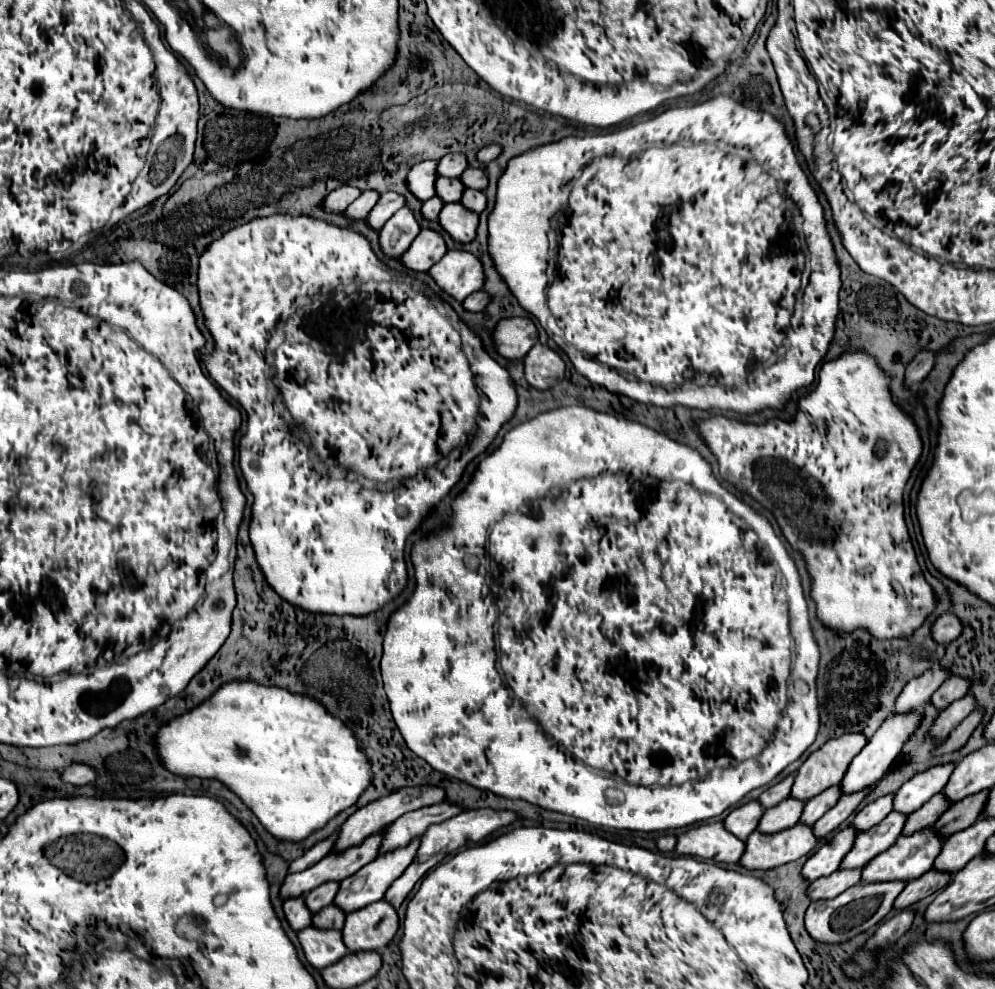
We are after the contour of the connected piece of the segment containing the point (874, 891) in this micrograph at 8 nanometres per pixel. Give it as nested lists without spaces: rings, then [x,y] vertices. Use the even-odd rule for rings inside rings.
[[[890,880],[890,882],[876,882],[876,884],[864,884],[858,882],[856,886],[848,888],[836,898],[830,900],[816,900],[806,910],[806,930],[808,934],[818,942],[846,942],[854,938],[856,934],[872,928],[878,924],[884,916],[888,916],[894,908],[894,900],[904,890],[906,882],[902,880]]]

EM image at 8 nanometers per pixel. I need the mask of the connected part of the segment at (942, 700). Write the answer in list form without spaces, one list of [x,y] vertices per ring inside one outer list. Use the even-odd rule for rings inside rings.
[[[950,676],[932,696],[932,704],[940,710],[944,710],[946,706],[950,706],[954,700],[966,696],[970,692],[972,680],[964,678],[964,676]]]

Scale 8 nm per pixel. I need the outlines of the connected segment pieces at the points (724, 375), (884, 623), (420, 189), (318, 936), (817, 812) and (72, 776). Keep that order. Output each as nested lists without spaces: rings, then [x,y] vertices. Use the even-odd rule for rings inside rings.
[[[716,96],[716,98],[712,98],[712,100],[708,100],[708,102],[702,102],[702,104],[667,109],[661,114],[648,119],[646,118],[646,120],[643,118],[643,115],[639,115],[632,118],[628,125],[626,121],[622,123],[620,127],[618,125],[612,129],[608,128],[606,131],[600,132],[604,133],[585,137],[565,137],[564,140],[560,140],[560,142],[552,142],[552,144],[538,146],[538,148],[534,148],[534,150],[528,150],[528,152],[524,152],[524,154],[520,154],[520,156],[512,158],[512,160],[508,162],[502,178],[498,180],[496,206],[494,206],[494,210],[492,210],[490,218],[488,218],[490,254],[492,254],[492,260],[494,260],[494,264],[496,264],[496,270],[504,276],[508,288],[510,288],[512,294],[518,298],[518,302],[520,302],[532,316],[536,316],[536,318],[540,320],[540,324],[542,324],[544,330],[548,330],[548,326],[550,326],[548,320],[550,320],[552,314],[558,318],[558,324],[560,324],[560,328],[562,328],[564,332],[556,334],[554,330],[550,330],[548,336],[552,336],[552,338],[556,340],[556,344],[570,356],[570,360],[572,360],[572,364],[576,366],[576,370],[578,370],[582,376],[586,376],[588,380],[592,380],[594,384],[600,384],[600,386],[604,386],[604,388],[610,388],[610,390],[614,390],[614,392],[618,392],[618,394],[626,394],[626,396],[630,396],[632,400],[640,400],[640,402],[646,402],[646,404],[656,404],[656,406],[662,406],[662,408],[670,408],[670,406],[674,406],[674,404],[684,404],[684,406],[690,406],[690,408],[704,408],[704,410],[708,410],[708,408],[718,408],[718,410],[722,410],[722,412],[724,412],[724,410],[734,410],[734,412],[742,412],[742,414],[752,414],[752,412],[758,412],[758,410],[762,410],[762,408],[782,408],[784,402],[790,398],[790,394],[792,394],[794,390],[798,390],[798,388],[808,386],[808,384],[814,382],[816,366],[820,364],[820,360],[822,360],[824,354],[828,352],[828,344],[830,344],[830,340],[832,340],[832,336],[834,336],[834,322],[836,322],[836,314],[838,314],[838,292],[840,292],[840,270],[838,270],[838,262],[836,262],[836,258],[834,258],[834,250],[832,250],[832,244],[830,244],[830,240],[828,240],[828,232],[826,232],[826,226],[824,226],[822,206],[820,206],[820,202],[818,202],[812,186],[808,184],[806,174],[802,172],[802,168],[800,168],[800,164],[798,164],[798,160],[796,160],[794,146],[792,146],[792,142],[788,140],[788,136],[784,134],[784,126],[782,126],[780,122],[776,122],[770,114],[764,114],[764,112],[758,112],[758,110],[754,110],[754,108],[748,108],[748,106],[736,102],[736,100],[728,98],[728,96]],[[724,146],[726,146],[726,150],[732,150],[732,148],[744,148],[744,150],[748,150],[750,156],[752,156],[752,162],[748,162],[748,158],[738,158],[738,156],[734,156],[734,154],[724,152]],[[790,204],[796,206],[796,210],[802,214],[802,232],[804,232],[804,236],[806,236],[806,246],[808,246],[808,252],[810,252],[811,275],[804,290],[800,288],[800,272],[802,272],[804,256],[802,256],[802,250],[800,250],[800,246],[798,246],[798,236],[796,236],[796,232],[794,232],[794,226],[792,226],[792,222],[790,222],[790,208],[788,208]],[[554,216],[556,216],[556,220],[554,220],[554,232],[560,236],[560,252],[558,252],[558,258],[560,258],[562,278],[560,278],[560,272],[558,272],[558,276],[556,276],[556,280],[554,280],[554,284],[552,284],[552,278],[546,274],[546,270],[548,270],[548,260],[550,260],[550,258],[548,258],[548,250],[550,250],[550,246],[548,246],[548,232],[550,232],[550,224],[552,224],[552,218],[554,218]],[[788,336],[790,336],[790,346],[784,346],[784,342],[788,340]],[[564,338],[566,338],[572,346],[576,346],[580,352],[576,352],[576,348],[572,348]],[[604,364],[610,366],[610,368],[616,368],[616,370],[628,370],[630,374],[604,368]],[[632,374],[634,374],[638,380],[648,382],[648,384],[636,382],[636,380],[632,378]]]
[[[848,350],[842,356],[838,356],[836,360],[822,364],[816,390],[812,390],[810,394],[806,394],[798,400],[798,412],[792,420],[772,418],[764,424],[754,424],[754,422],[732,420],[732,418],[726,418],[722,414],[710,416],[708,420],[694,420],[694,426],[700,434],[700,438],[704,440],[704,444],[710,448],[710,452],[718,460],[720,478],[734,484],[742,494],[752,496],[756,502],[760,502],[764,508],[768,508],[772,512],[772,516],[776,518],[776,522],[778,522],[784,538],[788,540],[788,544],[796,552],[800,552],[802,558],[806,560],[806,568],[808,568],[808,574],[812,580],[810,596],[816,604],[818,620],[826,628],[832,628],[834,632],[842,632],[842,630],[852,632],[852,628],[864,628],[866,632],[872,632],[872,638],[876,638],[876,640],[892,640],[892,638],[900,638],[900,636],[912,636],[912,632],[924,624],[928,614],[938,604],[938,596],[936,596],[934,588],[926,582],[926,578],[922,574],[922,568],[918,564],[914,546],[910,542],[908,526],[904,520],[904,498],[902,496],[904,496],[904,488],[906,488],[906,482],[910,478],[910,472],[914,470],[914,466],[918,464],[918,460],[922,456],[922,438],[920,438],[920,432],[918,432],[918,426],[914,424],[914,420],[904,412],[902,406],[898,406],[892,400],[890,382],[892,382],[892,376],[876,364],[874,356],[870,356],[864,350]],[[892,580],[896,580],[902,586],[904,598],[900,598],[892,590]]]
[[[426,160],[408,172],[408,188],[422,200],[426,202],[428,198],[436,196],[436,162],[438,160]]]
[[[308,926],[298,932],[298,940],[304,948],[308,962],[318,970],[334,964],[336,960],[348,954],[348,948],[342,940],[342,932],[334,928],[328,930],[328,928]]]
[[[836,784],[832,788],[826,788],[818,796],[814,796],[812,800],[806,800],[806,808],[804,808],[804,814],[802,814],[800,820],[806,822],[806,824],[814,824],[840,800],[840,796],[842,796],[840,794],[840,784]]]
[[[72,764],[62,772],[62,780],[74,786],[84,786],[88,782],[94,782],[96,778],[98,778],[98,772],[90,764]]]

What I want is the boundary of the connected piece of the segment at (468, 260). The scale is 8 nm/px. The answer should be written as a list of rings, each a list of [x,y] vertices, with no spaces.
[[[450,250],[430,268],[432,278],[456,300],[464,300],[484,288],[484,268],[480,258],[466,250]]]

